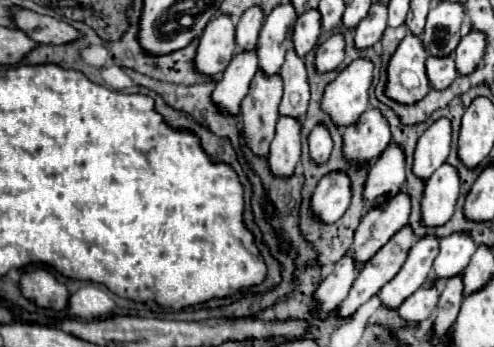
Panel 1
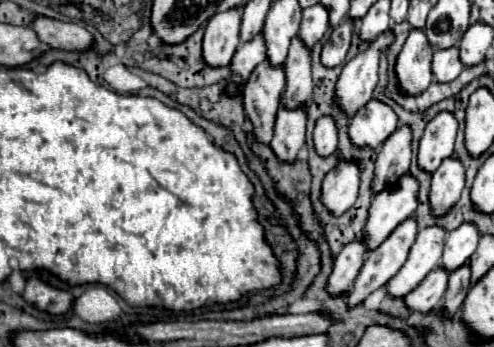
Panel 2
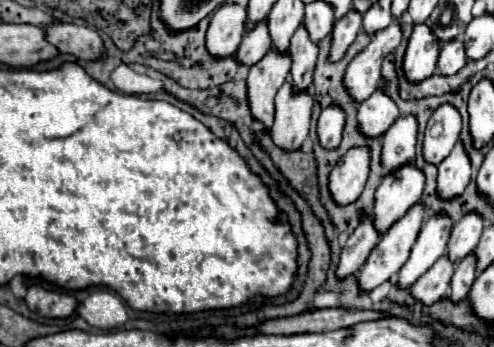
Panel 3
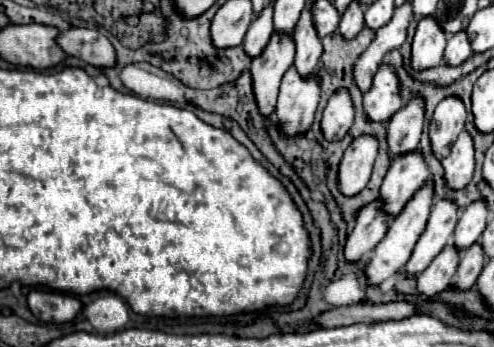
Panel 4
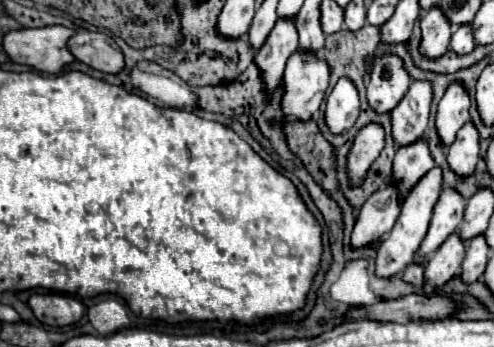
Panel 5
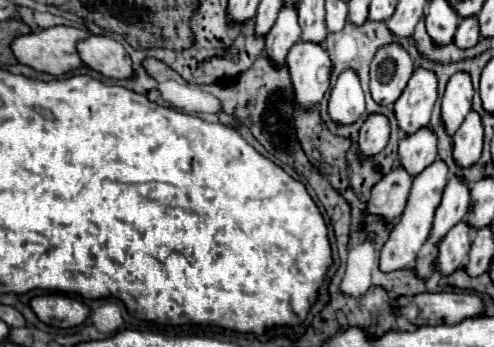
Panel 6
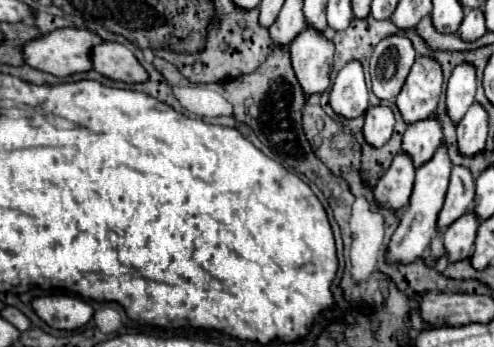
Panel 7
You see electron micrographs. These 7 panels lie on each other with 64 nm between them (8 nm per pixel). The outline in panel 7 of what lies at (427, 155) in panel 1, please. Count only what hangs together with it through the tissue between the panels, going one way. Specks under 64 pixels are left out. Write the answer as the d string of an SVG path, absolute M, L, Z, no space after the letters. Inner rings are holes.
M468 62L458 64L448 80L446 88L446 106L450 118L458 124L464 116L464 112L474 102L476 94L476 68Z

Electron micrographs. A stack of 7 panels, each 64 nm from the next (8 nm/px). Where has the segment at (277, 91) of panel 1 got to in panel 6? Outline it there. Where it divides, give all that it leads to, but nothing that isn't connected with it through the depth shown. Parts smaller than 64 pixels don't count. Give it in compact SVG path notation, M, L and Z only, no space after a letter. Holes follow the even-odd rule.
M282 6L276 24L266 34L266 54L276 62L282 64L286 60L288 48L296 40L300 40L302 28L298 24L298 8L296 6Z

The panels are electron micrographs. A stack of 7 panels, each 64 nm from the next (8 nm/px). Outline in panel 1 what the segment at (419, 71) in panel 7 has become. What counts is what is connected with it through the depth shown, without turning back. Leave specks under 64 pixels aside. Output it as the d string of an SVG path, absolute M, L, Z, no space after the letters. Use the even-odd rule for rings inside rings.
M390 142L370 168L364 188L364 200L368 200L368 206L372 208L372 204L380 200L380 196L392 196L392 192L398 192L404 186L404 182L406 182L404 148L398 142Z

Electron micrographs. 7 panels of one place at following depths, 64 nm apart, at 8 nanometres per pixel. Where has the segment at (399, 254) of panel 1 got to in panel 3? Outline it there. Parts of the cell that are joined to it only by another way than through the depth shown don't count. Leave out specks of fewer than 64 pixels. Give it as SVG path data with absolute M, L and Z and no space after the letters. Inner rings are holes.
M418 202L418 204L414 204L400 220L396 220L396 222L386 230L386 234L380 238L380 242L376 244L376 248L370 252L366 264L362 266L362 270L360 270L360 274L358 274L358 282L360 282L360 288L362 288L362 290L370 292L372 288L380 286L384 280L390 280L390 278L394 278L394 276L400 272L400 268L402 268L404 262L408 260L410 250L412 250L412 246L414 246L414 242L416 242L416 238L418 238L418 232L420 232L420 228L422 228L422 224L424 224L424 216L426 216L426 206L424 206L422 202Z

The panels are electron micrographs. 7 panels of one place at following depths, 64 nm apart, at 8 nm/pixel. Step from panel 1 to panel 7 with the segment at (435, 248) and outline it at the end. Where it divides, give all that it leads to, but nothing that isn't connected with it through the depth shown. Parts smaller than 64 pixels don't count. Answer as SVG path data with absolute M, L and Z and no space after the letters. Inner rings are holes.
M454 166L450 176L450 188L446 194L444 208L438 218L438 228L444 230L450 226L456 218L460 218L464 212L468 212L474 204L474 178L470 168L466 166Z

